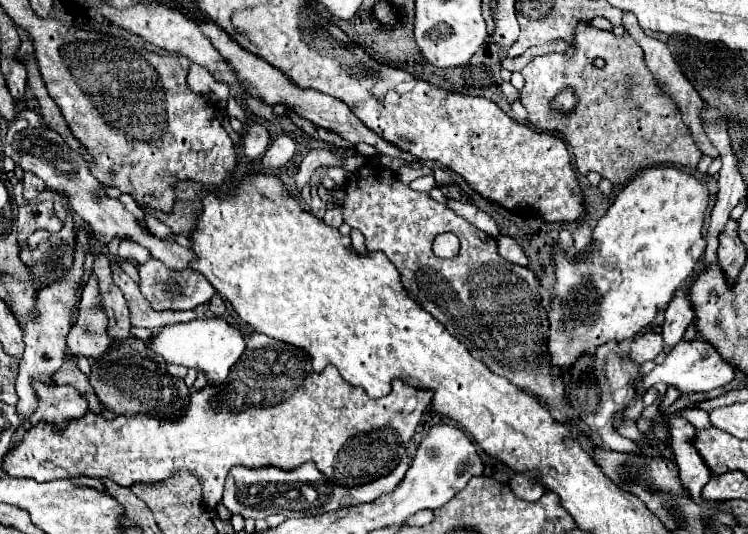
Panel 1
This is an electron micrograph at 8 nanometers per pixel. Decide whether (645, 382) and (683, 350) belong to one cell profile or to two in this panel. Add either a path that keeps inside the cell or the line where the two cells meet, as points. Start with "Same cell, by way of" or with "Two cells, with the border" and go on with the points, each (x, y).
Same cell, by way of (668, 372)

